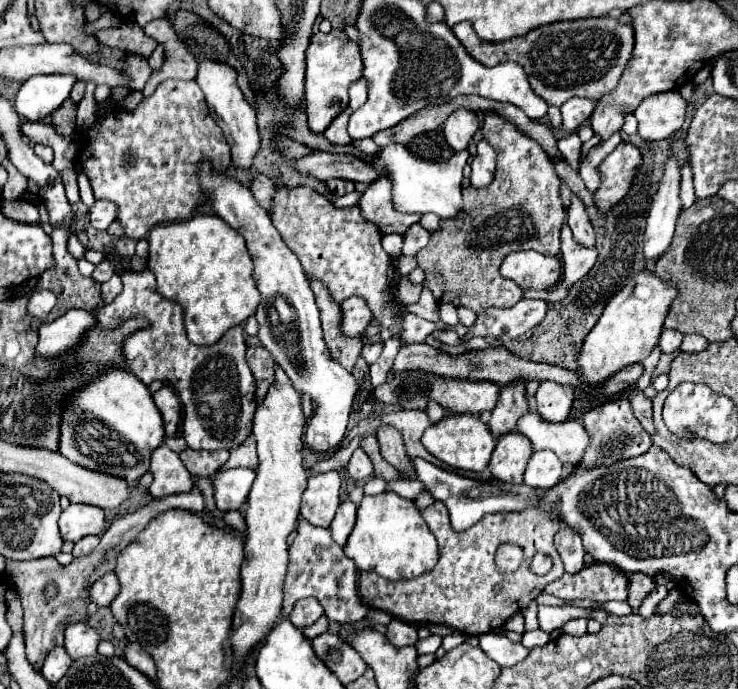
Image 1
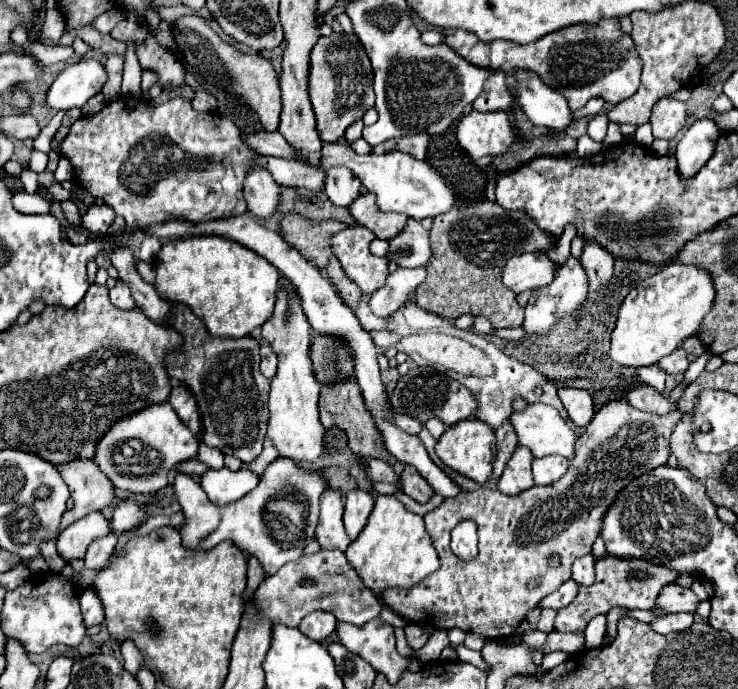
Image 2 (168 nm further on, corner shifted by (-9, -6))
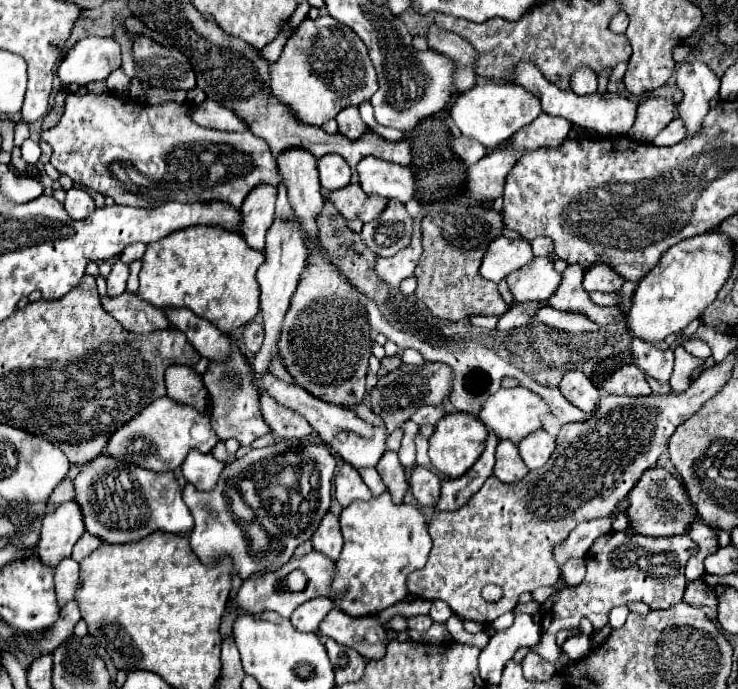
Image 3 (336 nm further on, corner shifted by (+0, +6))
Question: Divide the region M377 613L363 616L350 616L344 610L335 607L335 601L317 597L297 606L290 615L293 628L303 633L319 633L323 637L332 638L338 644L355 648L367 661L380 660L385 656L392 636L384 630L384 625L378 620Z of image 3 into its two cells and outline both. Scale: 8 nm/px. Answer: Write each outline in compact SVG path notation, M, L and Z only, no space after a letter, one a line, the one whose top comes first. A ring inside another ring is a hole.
M317 597L297 606L290 615L293 628L303 633L319 633L318 627L335 608L335 601Z
M335 607L318 627L319 635L355 648L367 661L380 660L385 656L392 636L378 619L377 613L357 617Z

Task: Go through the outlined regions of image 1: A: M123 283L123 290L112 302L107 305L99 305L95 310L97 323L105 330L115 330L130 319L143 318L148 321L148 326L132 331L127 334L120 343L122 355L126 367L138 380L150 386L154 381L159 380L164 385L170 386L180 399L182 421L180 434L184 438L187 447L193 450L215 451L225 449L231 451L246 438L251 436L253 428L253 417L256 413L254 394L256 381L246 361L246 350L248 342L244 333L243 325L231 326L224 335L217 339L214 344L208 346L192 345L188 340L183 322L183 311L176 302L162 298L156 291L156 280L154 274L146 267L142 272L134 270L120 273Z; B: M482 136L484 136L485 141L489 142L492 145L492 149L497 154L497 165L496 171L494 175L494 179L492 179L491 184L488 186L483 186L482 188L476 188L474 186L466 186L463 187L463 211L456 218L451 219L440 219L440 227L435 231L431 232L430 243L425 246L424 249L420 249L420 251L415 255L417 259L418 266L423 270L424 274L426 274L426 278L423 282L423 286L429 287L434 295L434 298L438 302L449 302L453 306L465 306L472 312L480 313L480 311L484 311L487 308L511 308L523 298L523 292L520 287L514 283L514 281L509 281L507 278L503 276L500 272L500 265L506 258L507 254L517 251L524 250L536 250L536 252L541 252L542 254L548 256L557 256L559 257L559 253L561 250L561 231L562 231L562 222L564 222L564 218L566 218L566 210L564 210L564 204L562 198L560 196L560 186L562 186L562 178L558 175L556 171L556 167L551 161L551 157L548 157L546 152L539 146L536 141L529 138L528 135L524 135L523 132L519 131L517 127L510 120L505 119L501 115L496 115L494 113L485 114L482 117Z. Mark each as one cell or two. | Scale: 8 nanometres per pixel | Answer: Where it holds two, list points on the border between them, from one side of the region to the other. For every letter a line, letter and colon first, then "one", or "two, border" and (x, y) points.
A: one
B: one

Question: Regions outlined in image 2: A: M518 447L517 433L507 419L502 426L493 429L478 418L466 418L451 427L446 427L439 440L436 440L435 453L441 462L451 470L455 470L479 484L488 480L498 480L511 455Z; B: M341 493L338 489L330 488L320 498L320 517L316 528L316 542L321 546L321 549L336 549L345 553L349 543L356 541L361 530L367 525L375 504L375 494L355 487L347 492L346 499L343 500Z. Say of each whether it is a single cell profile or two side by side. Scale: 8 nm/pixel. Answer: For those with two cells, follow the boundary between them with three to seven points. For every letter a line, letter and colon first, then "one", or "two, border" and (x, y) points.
A: two, border (494, 429), (495, 448), (489, 479)
B: two, border (344, 500), (342, 522), (344, 530), (352, 540)

